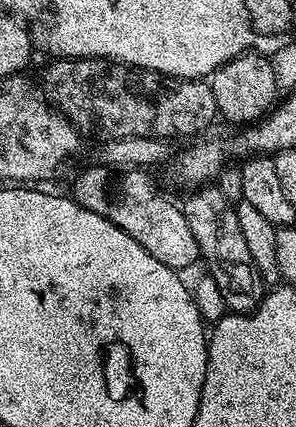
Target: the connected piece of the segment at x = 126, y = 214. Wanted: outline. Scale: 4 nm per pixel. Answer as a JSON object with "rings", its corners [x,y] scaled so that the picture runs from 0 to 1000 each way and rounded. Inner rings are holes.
{"rings":[[[307,386],[307,396],[284,398],[250,424],[243,466],[260,480],[324,494],[365,522],[405,532],[405,541],[446,550],[514,607],[541,607],[571,630],[618,635],[639,621],[672,618],[676,585],[649,532],[635,532],[635,513],[591,473],[584,480],[534,445],[490,393],[375,396],[368,386]]]}

